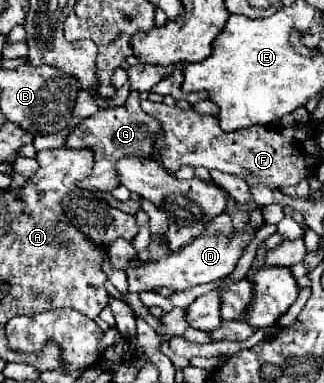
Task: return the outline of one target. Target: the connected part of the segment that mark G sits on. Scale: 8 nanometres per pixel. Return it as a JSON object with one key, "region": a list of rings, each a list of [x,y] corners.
{"region":[[[130,92],[124,106],[114,108],[100,108],[94,116],[84,118],[74,134],[68,138],[68,148],[90,148],[94,152],[94,170],[88,178],[80,182],[80,188],[86,190],[98,190],[98,192],[112,192],[116,186],[120,186],[120,180],[116,178],[116,160],[120,158],[152,158],[154,156],[154,144],[162,134],[160,122],[156,118],[150,118],[150,114],[144,114],[140,108],[140,92]]]}

